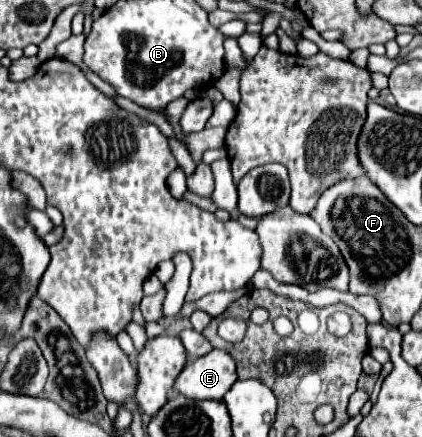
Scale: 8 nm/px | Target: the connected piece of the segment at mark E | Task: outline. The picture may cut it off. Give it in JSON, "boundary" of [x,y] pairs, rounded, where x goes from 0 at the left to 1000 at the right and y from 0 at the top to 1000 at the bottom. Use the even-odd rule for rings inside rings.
{"boundary":[[[505,799],[438,835],[415,890],[448,913],[528,913],[557,872],[557,822],[528,799]]]}

